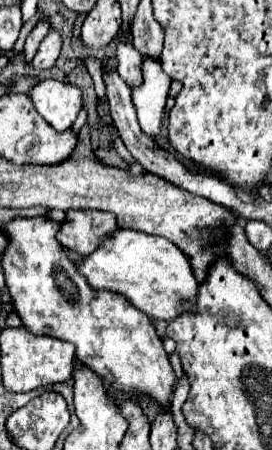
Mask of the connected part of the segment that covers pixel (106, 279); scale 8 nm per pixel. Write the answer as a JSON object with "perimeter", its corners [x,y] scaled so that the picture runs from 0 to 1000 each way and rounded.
{"perimeter":[[[434,509],[360,558],[324,567],[294,589],[294,607],[353,647],[412,647],[478,664],[559,709],[632,713],[669,696],[669,678],[713,678],[728,664],[728,624],[684,567],[625,536],[515,513]]]}

